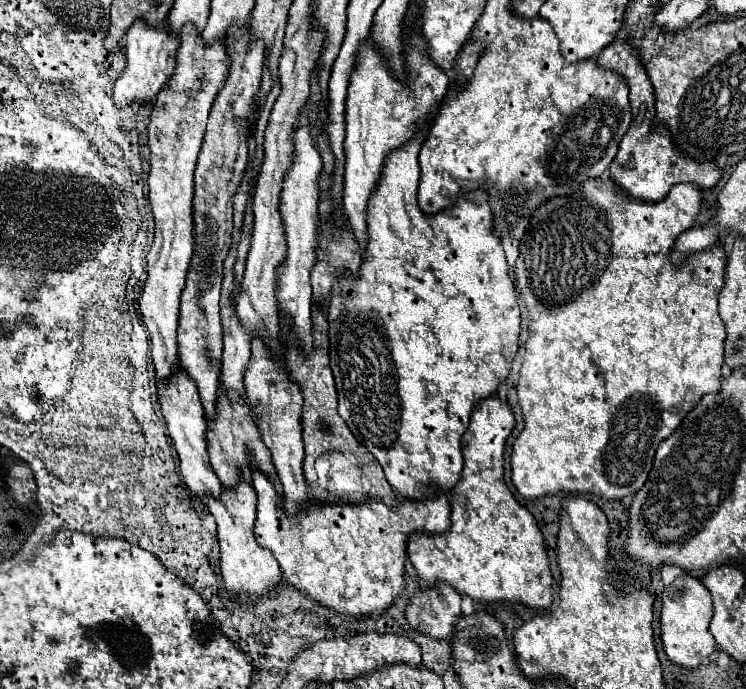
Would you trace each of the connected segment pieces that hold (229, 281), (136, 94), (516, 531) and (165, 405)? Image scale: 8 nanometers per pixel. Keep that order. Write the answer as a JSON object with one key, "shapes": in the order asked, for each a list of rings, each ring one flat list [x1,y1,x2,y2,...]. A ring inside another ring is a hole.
{"shapes":[[[234,245,230,247,230,253,224,261,224,281,222,281,222,295,220,295,220,317,222,317,222,331,224,331,224,357,222,357,222,375,220,383,224,391,236,391,238,395,244,395,244,371,250,363,250,339,246,339,246,331,238,327,238,317,234,311,230,311,230,291,234,291,234,279,230,277,230,265,234,265]],[[136,21,132,29,126,35,126,69,114,83,114,105,116,109,126,109,134,103,138,105,154,105,156,97,162,89,168,87,170,77,174,75,176,69,176,51,180,47,180,41,176,37,170,37,166,33,166,27,162,29,150,29,146,23]],[[488,397,480,401,470,417,470,427,462,435,462,453,464,453,464,469,458,485,452,491,452,527,442,535,430,533,414,533,408,541,408,557,418,571,420,579,434,587,438,581,448,583,458,593,468,595,480,603,522,603,532,609,550,609,552,605,552,575,550,563,544,549,544,537,526,507,522,507,510,489,504,483,504,445,514,429,514,415,508,403,502,403,496,397]],[[184,373,182,379,178,379,178,383,170,383,170,385,172,387,168,387,166,391,158,389,158,395,160,395,160,405,162,405,162,415,168,425,168,433,172,437,172,443,180,457,180,473,184,475,184,481,186,481,188,489,192,491,192,495,198,497,202,503,208,497,218,499,222,493,222,485,210,465,208,439,206,439,206,417,204,417,202,403,198,399,194,381]]]}

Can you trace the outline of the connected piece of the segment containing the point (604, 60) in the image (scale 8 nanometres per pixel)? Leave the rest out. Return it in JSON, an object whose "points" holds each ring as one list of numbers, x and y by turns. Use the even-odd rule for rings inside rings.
{"points":[[620,37,614,39,600,55,598,55,598,67,606,71,614,71,620,77,626,79,626,85,630,89,630,109,632,109,632,123,626,135,620,141,618,155,614,157,610,165,610,179,616,183,616,187,626,193,630,199,638,199,644,203,656,203,662,201,670,187,676,183,694,183,698,189,712,189,720,179,720,169,716,163,696,163,694,159,688,159,676,151,676,147,670,141,670,135,666,127,658,127,654,131,652,119,654,119,654,89,652,83,640,65,640,59,636,55,636,49,628,43,628,39]]}

